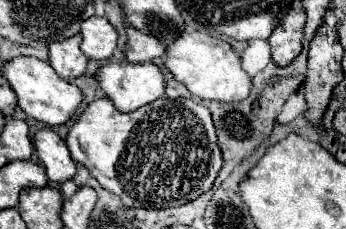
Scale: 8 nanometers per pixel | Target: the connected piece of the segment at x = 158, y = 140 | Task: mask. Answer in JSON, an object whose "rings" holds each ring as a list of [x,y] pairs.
{"rings":[[[110,98],[94,100],[68,132],[66,144],[70,148],[72,160],[86,166],[102,188],[120,196],[124,206],[136,208],[172,208],[196,200],[200,194],[212,188],[220,168],[224,166],[210,110],[184,98],[158,98],[152,104],[128,114],[118,112]]]}

